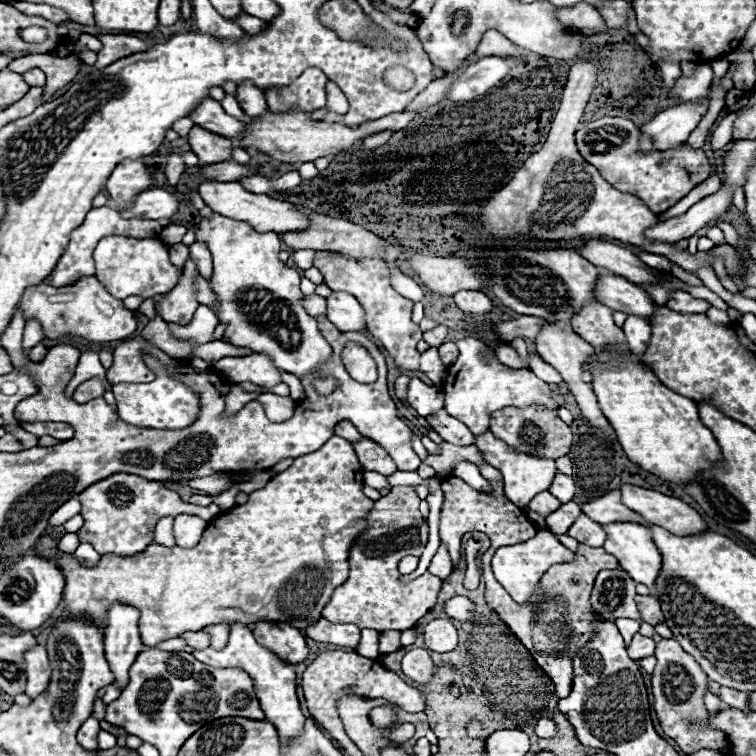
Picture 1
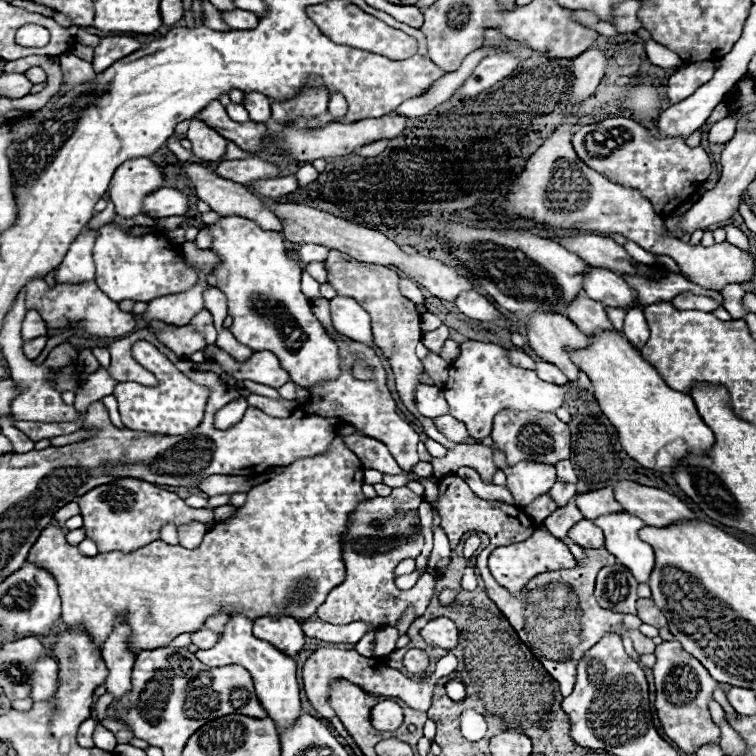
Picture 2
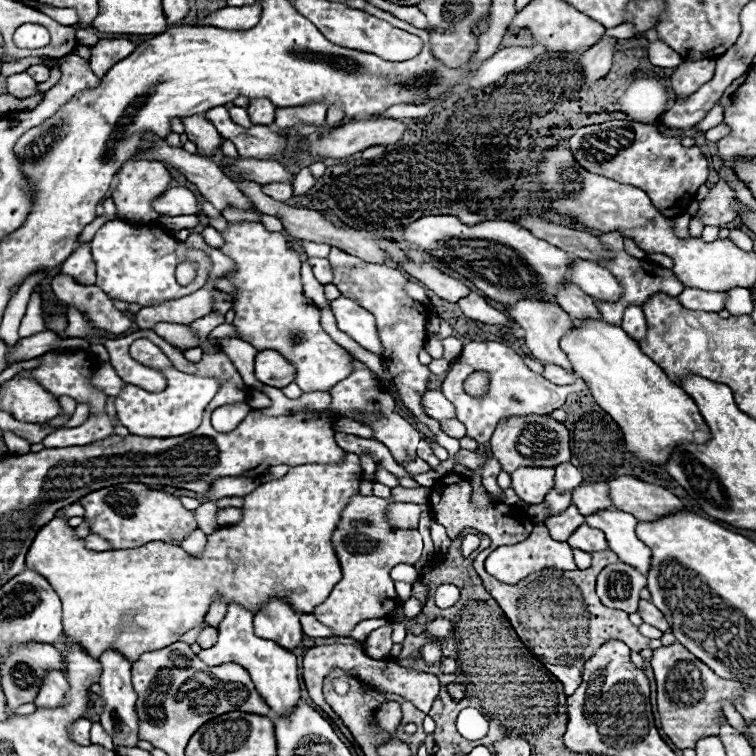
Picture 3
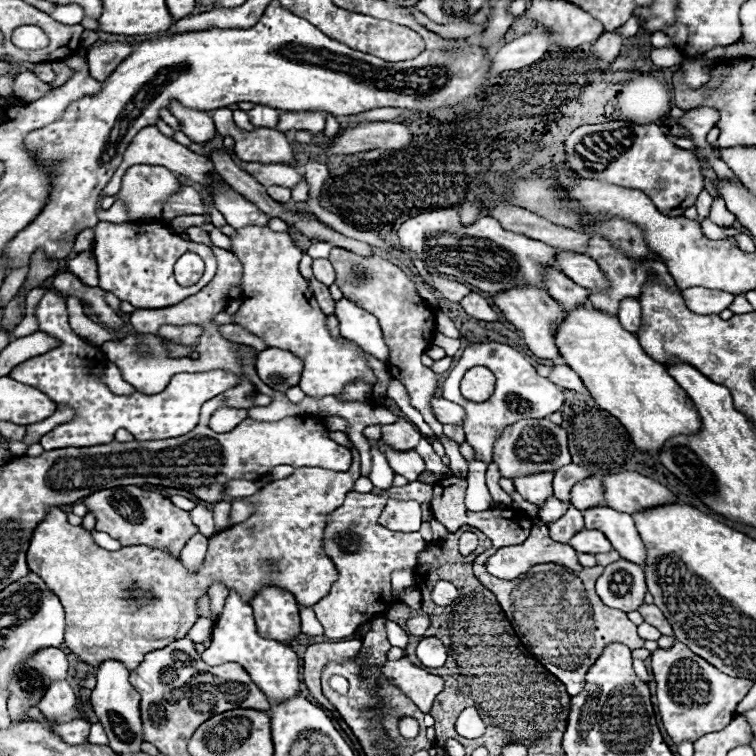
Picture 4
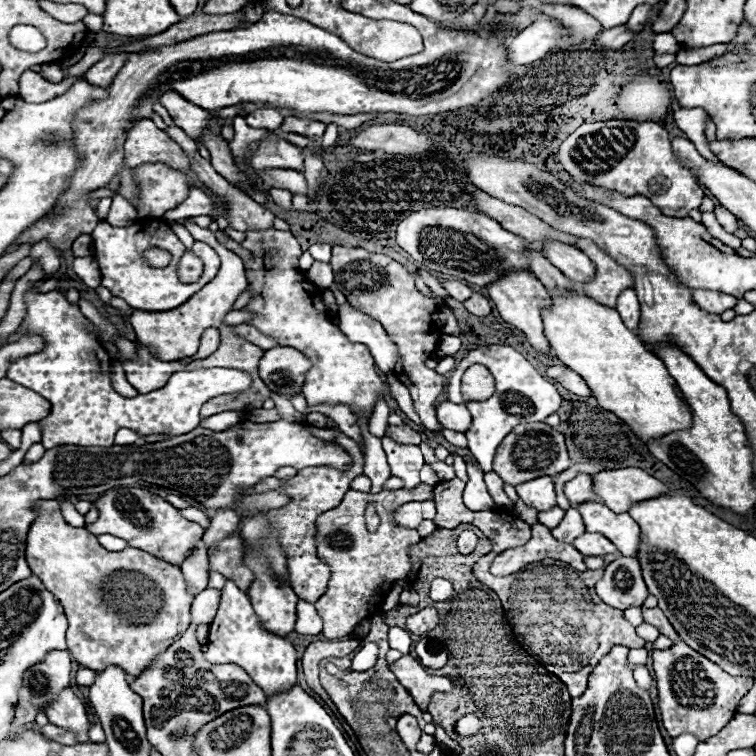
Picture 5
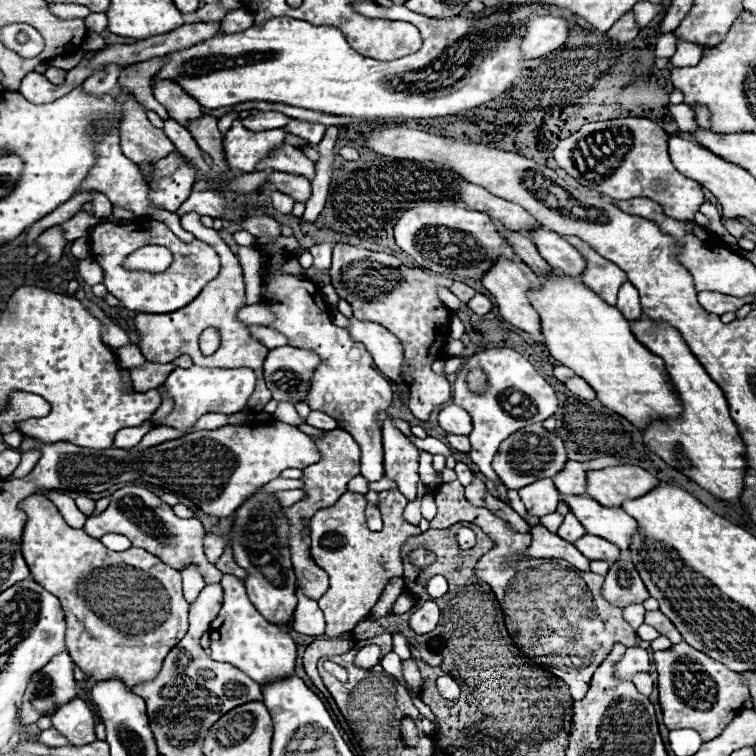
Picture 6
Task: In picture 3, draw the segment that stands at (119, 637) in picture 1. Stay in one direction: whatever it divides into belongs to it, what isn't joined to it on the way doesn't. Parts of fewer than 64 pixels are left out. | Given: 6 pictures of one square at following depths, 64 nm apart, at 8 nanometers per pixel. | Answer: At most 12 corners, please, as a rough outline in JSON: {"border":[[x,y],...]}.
{"border":[[100,658],[100,724],[114,746],[138,744],[130,662]]}

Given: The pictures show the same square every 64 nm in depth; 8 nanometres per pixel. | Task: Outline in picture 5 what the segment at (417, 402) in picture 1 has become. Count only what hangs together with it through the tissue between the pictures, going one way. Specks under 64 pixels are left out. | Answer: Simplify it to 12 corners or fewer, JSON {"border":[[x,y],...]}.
{"border":[[444,400],[436,408],[442,428],[466,432],[470,412]]}

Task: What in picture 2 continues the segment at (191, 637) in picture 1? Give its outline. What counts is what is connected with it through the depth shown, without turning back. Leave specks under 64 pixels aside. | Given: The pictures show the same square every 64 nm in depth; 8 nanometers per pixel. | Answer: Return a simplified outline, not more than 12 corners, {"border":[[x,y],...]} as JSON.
{"border":[[202,628],[192,634],[192,642],[200,648],[212,648],[218,642],[214,632]]}

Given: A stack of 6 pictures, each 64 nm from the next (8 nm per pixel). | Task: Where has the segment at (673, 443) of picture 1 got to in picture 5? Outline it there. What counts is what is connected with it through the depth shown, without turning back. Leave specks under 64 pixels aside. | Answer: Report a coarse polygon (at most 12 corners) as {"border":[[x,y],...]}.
{"border":[[584,292],[542,308],[554,356],[644,442],[690,428],[664,362]]}

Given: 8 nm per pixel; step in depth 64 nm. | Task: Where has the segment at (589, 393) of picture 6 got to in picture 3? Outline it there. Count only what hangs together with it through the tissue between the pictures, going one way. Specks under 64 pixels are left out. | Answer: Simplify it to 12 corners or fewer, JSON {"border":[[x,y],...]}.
{"border":[[544,364],[544,378],[566,386],[574,384],[576,376],[562,366]]}

